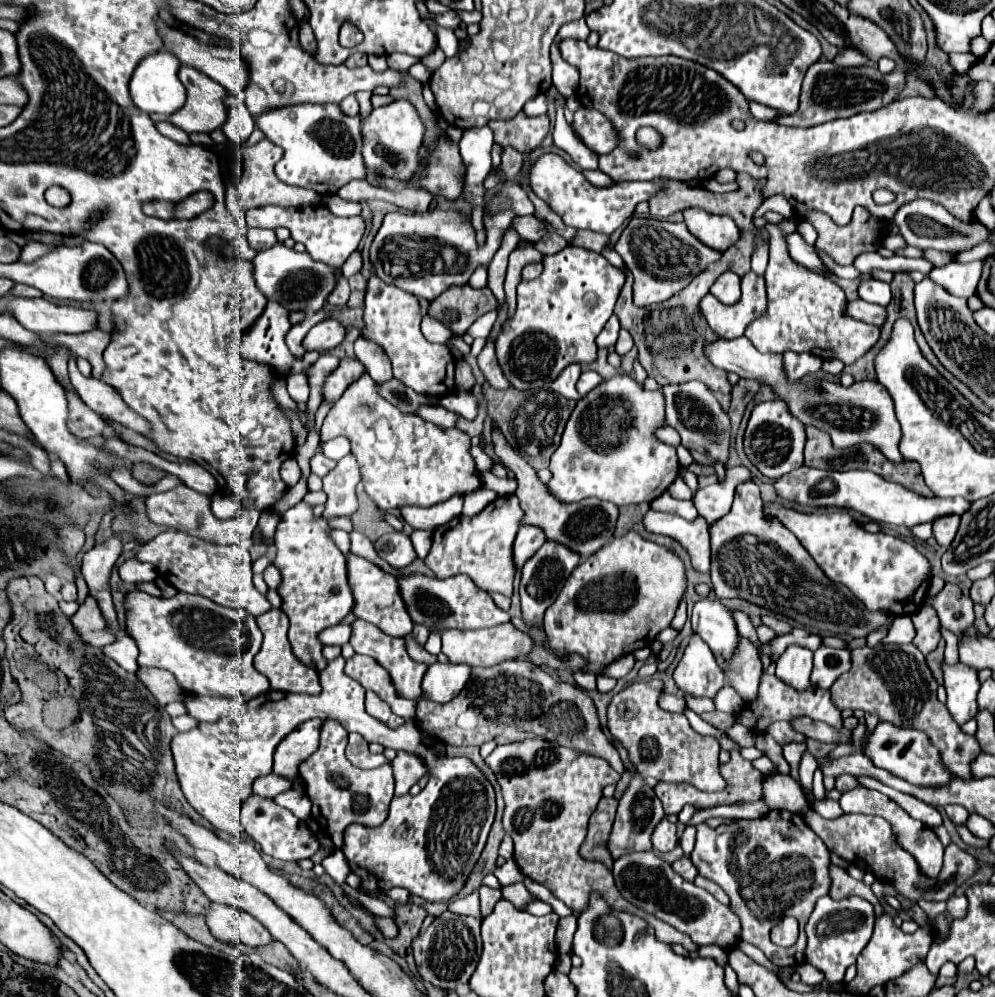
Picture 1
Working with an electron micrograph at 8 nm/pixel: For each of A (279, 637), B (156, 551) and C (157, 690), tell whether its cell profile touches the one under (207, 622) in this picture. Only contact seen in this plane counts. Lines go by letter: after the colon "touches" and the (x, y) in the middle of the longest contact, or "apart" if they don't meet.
A: touches (258, 652)
B: touches (218, 603)
C: touches (170, 673)

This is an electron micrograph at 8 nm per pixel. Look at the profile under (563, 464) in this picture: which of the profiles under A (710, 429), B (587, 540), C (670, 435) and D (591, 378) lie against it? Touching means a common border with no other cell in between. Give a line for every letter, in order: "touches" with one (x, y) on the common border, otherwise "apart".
A: touches (665, 404)
B: touches (581, 499)
C: touches (661, 439)
D: touches (592, 389)

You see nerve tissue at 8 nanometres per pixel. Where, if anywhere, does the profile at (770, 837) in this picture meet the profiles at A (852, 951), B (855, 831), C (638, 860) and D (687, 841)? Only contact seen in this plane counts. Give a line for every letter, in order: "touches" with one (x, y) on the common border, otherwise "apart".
A: touches (806, 924)
B: touches (815, 833)
C: touches (739, 919)
D: touches (694, 846)

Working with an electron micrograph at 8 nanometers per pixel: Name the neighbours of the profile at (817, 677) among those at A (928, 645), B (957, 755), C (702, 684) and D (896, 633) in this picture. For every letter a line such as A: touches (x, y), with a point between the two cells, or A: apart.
A: apart
B: touches (845, 671)
C: apart
D: apart

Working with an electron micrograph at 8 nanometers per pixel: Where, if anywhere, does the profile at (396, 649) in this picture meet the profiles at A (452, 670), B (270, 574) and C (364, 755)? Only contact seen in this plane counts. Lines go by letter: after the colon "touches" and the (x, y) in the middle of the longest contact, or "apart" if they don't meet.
A: touches (422, 681)
B: apart
C: apart

